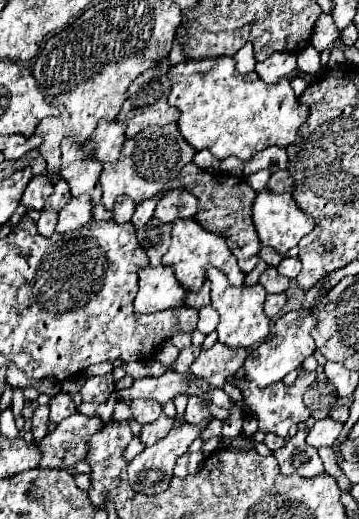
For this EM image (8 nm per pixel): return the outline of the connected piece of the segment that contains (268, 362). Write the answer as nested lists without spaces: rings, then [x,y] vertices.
[[[310,310],[286,312],[282,318],[278,318],[272,336],[266,342],[262,342],[258,348],[250,350],[250,354],[246,356],[242,366],[246,372],[246,380],[256,382],[258,388],[266,388],[274,382],[280,382],[288,372],[296,370],[316,348],[310,336],[312,326],[314,326],[314,316],[310,314]]]

